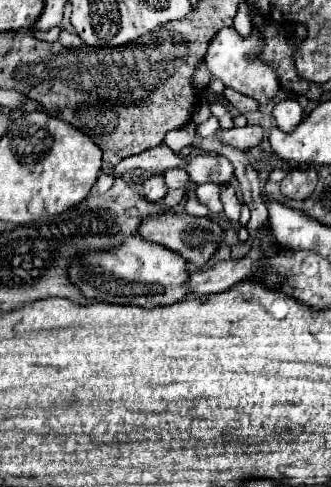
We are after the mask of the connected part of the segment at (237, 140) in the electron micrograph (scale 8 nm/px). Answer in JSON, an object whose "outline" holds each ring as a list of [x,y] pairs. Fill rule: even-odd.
{"outline":[[[245,125],[245,127],[235,127],[229,131],[217,131],[217,135],[231,147],[237,149],[253,149],[259,147],[261,141],[265,139],[265,131],[259,125]]]}

